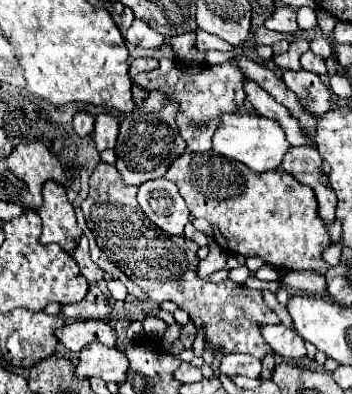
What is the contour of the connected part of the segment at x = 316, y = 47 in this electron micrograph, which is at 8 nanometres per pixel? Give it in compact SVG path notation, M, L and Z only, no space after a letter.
M313 38L313 40L311 40L311 50L313 50L315 54L323 56L323 58L331 58L331 56L335 56L335 50L333 50L331 42L325 40L325 38Z

